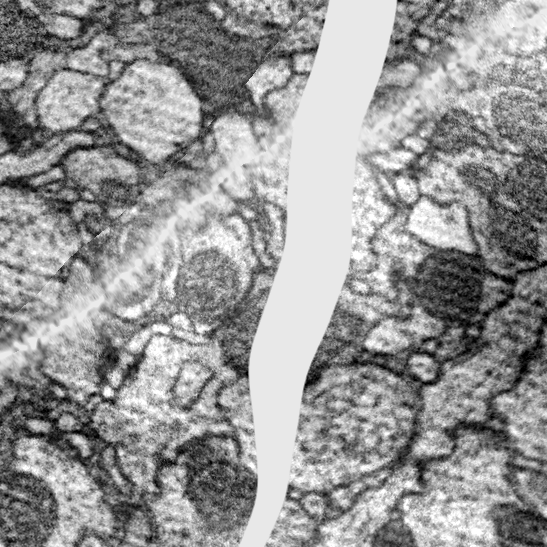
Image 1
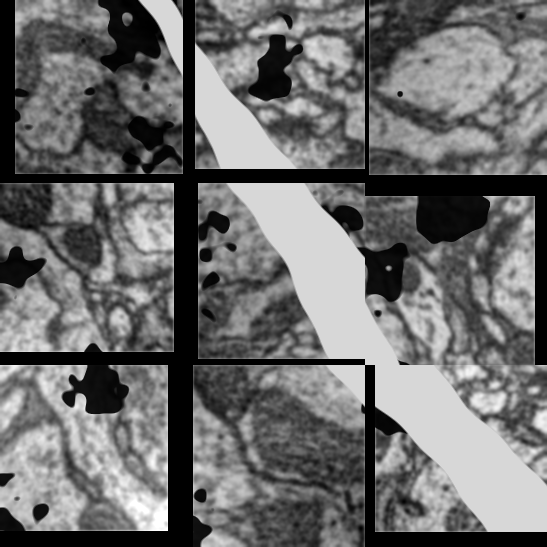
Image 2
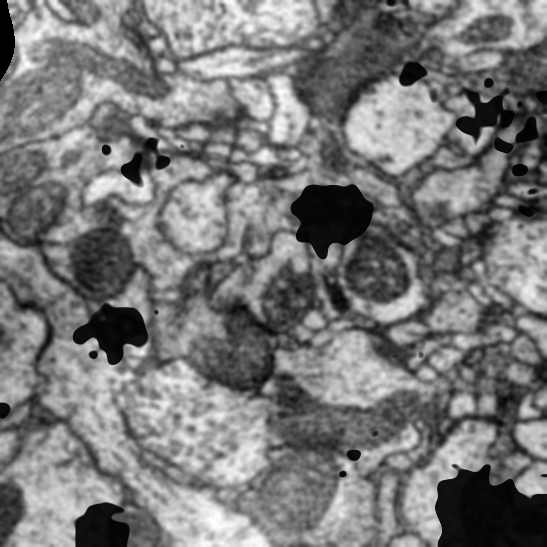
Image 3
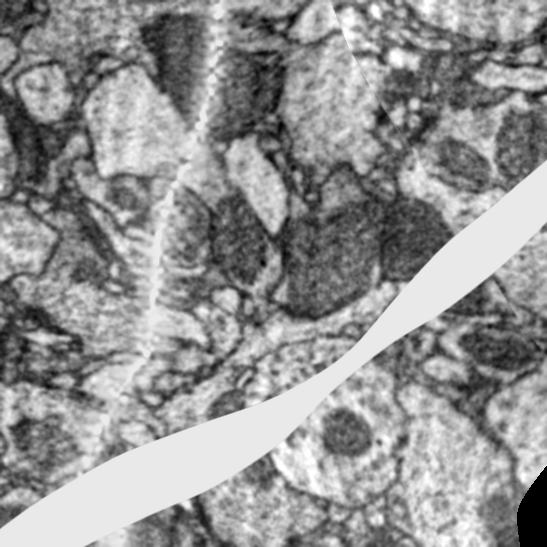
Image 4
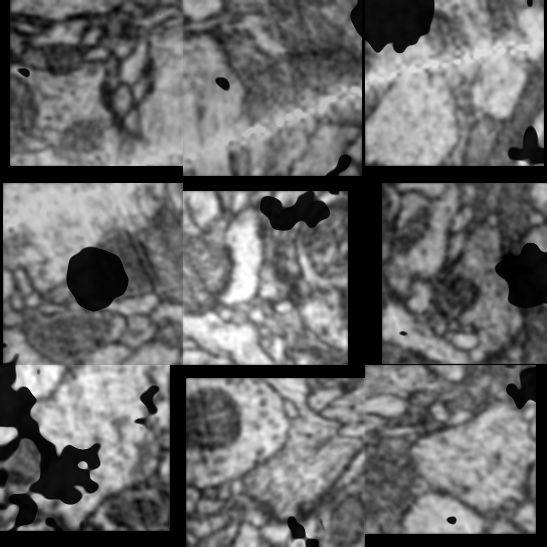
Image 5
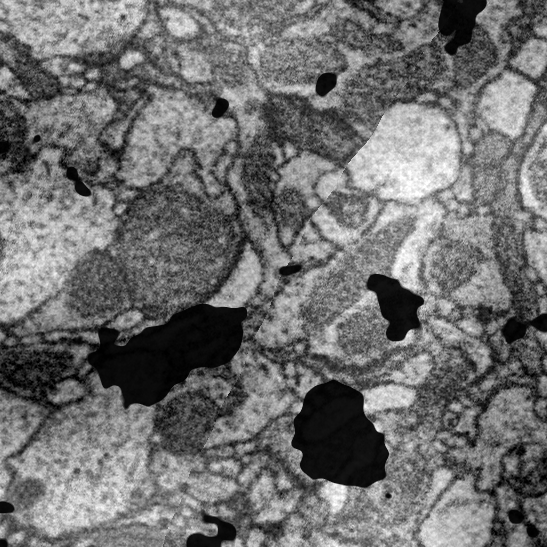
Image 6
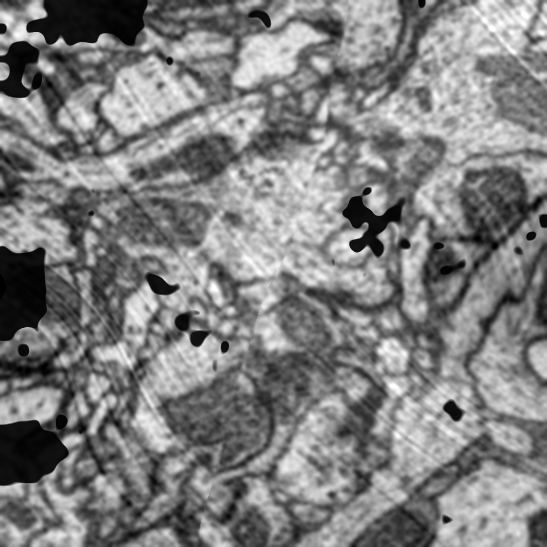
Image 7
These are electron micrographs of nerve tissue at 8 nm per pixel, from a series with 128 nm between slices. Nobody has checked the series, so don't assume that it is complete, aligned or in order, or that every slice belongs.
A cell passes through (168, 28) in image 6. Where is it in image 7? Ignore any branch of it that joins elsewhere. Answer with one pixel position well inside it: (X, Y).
(191, 149)

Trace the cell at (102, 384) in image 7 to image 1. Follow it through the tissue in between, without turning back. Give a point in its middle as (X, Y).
(65, 424)

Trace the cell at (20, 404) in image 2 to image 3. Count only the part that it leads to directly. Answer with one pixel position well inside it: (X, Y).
(4, 447)

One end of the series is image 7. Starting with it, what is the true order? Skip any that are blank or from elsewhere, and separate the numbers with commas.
7, 2, 3, 1, 4, 5, 6

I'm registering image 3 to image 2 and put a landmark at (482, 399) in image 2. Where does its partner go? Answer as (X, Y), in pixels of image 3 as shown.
(461, 403)

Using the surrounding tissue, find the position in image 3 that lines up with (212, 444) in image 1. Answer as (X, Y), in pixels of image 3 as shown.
(303, 432)

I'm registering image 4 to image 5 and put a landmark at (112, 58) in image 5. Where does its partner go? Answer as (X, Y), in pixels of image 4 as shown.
(425, 83)

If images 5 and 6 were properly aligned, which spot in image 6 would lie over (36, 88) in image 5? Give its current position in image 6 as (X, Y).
(34, 118)

